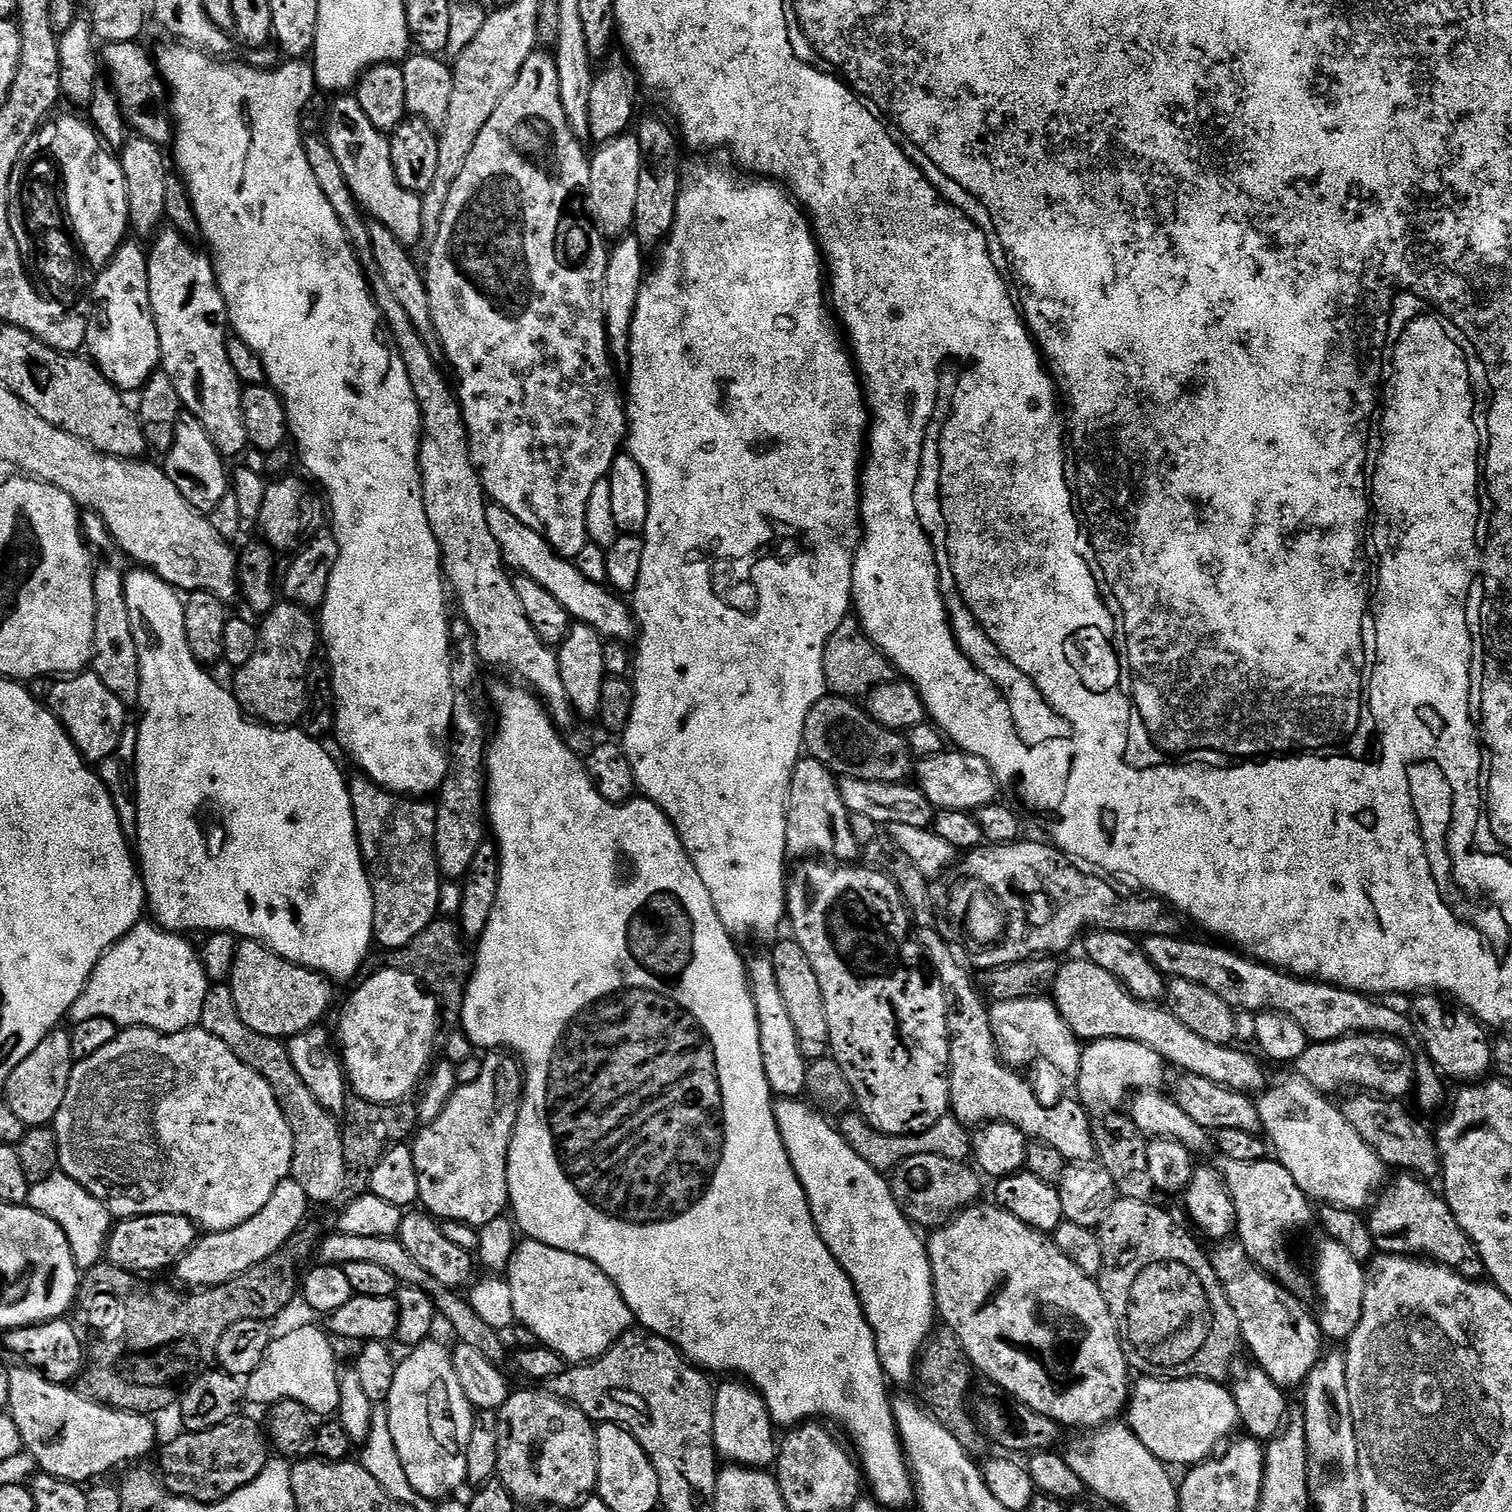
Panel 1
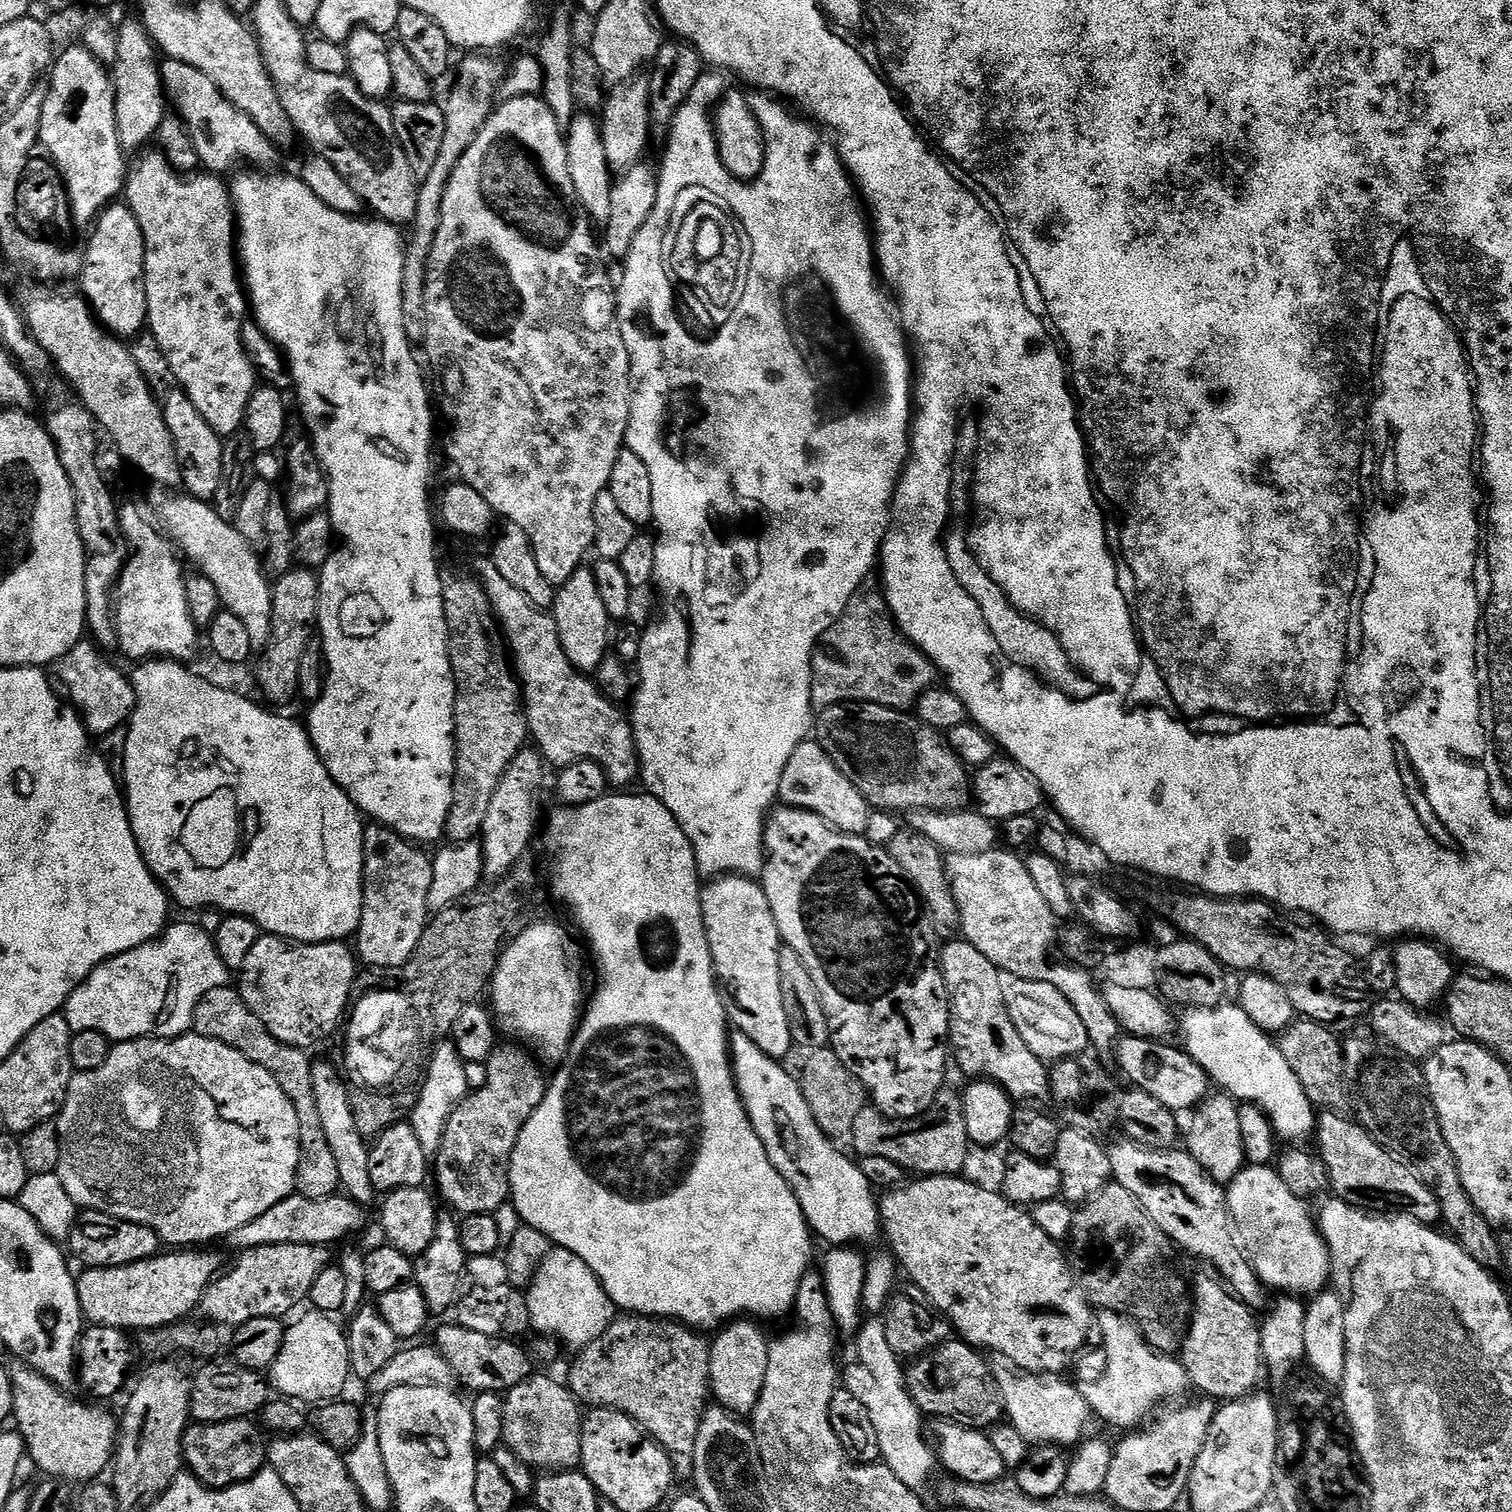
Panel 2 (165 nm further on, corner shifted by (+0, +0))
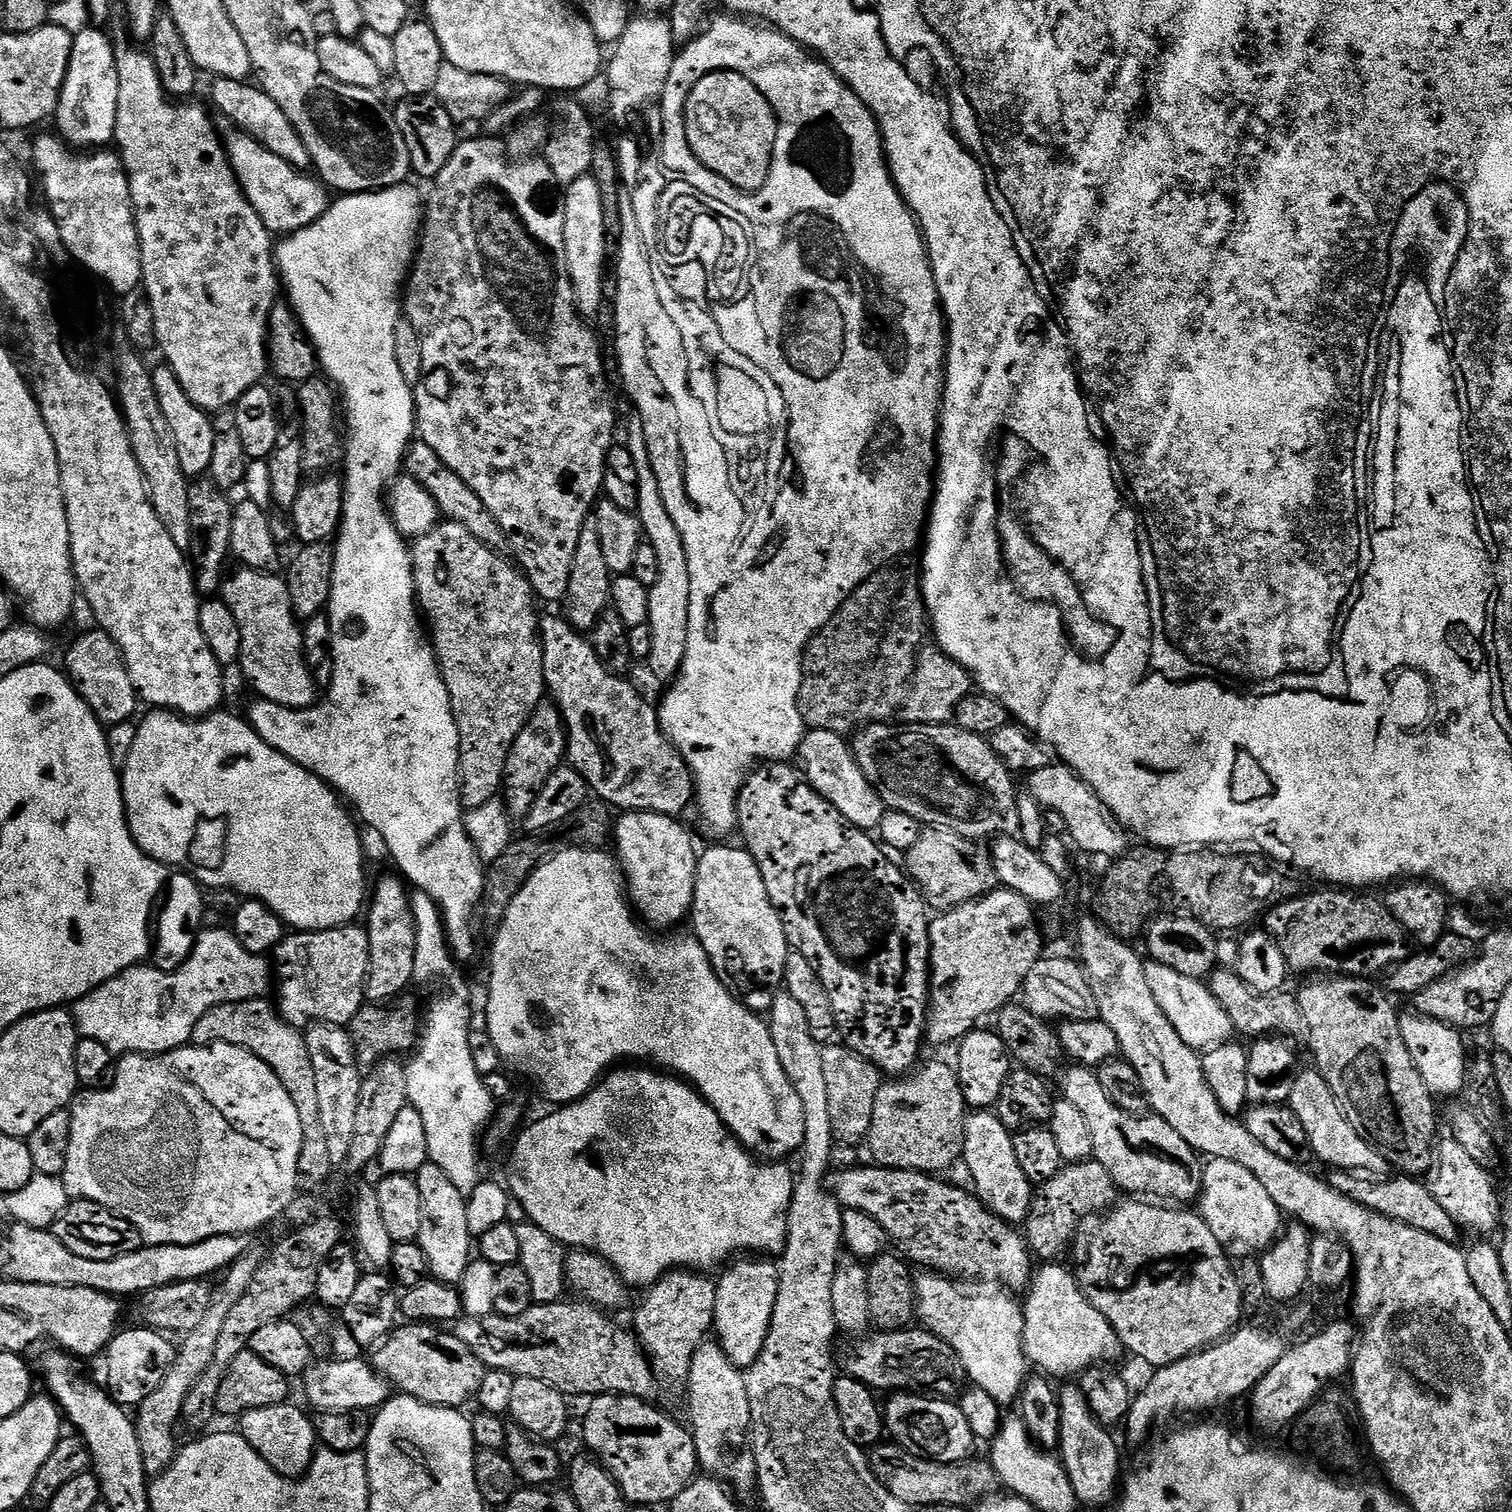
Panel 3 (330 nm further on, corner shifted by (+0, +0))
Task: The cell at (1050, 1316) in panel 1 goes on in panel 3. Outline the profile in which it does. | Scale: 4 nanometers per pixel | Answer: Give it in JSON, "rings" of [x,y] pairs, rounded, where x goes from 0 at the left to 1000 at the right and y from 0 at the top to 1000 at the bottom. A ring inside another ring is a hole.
{"rings":[[[576,772],[556,772],[551,774],[546,782],[556,799],[578,805],[581,811],[586,813],[588,821],[591,823],[593,822],[596,825],[595,827],[604,837],[609,836],[609,839],[621,841],[630,845],[650,845],[653,848],[664,847],[663,851],[667,853],[673,853],[672,852],[677,853],[682,850],[684,843],[684,835],[683,836],[684,831],[678,818],[670,810],[658,804],[648,794],[647,791],[644,790],[640,785],[632,786],[630,783],[624,783],[622,779],[612,775]]]}

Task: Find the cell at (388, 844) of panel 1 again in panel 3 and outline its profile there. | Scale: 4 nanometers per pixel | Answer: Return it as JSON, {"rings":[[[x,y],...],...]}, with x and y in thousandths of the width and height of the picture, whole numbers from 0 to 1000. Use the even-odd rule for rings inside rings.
{"rings":[[[264,579],[254,579],[249,585],[249,588],[245,588],[245,597],[242,601],[243,611],[242,616],[245,623],[245,636],[243,637],[243,648],[241,651],[243,661],[246,663],[259,663],[265,657],[271,655],[270,651],[273,650],[274,630],[274,630],[274,608],[272,604],[271,587]]]}

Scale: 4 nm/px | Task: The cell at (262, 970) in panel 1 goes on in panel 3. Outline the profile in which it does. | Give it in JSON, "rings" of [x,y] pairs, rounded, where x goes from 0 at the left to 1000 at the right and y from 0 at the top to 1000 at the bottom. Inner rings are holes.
{"rings":[[[235,610],[228,611],[226,614],[216,614],[212,616],[197,616],[194,616],[192,618],[188,618],[188,622],[183,626],[181,630],[181,664],[184,667],[185,672],[190,677],[194,677],[197,681],[201,681],[208,677],[218,677],[230,679],[237,668],[241,666],[242,663],[242,657],[241,651],[243,648],[243,637],[245,636],[245,623],[243,622],[243,617],[240,613],[235,614]]]}

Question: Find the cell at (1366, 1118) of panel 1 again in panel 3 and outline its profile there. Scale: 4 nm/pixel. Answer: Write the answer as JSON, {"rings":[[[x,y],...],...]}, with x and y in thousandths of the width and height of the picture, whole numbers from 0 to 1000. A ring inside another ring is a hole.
{"rings":[[[805,640],[798,650],[800,657],[806,661],[806,665],[811,668],[815,681],[827,687],[854,687],[862,679],[862,671],[860,667],[860,662],[856,655],[847,655],[846,656],[830,656],[817,642]]]}

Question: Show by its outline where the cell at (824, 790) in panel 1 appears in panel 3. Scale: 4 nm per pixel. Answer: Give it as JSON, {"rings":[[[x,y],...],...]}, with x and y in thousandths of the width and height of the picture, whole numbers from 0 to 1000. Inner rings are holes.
{"rings":[[[540,481],[532,483],[528,498],[528,503],[531,515],[534,516],[542,526],[546,528],[546,530],[549,530],[549,533],[552,533],[552,536],[554,536],[557,541],[562,543],[565,548],[581,548],[583,538],[586,536],[585,531],[578,520],[573,517],[573,512],[570,512],[567,504],[563,500],[562,490],[556,485]]]}

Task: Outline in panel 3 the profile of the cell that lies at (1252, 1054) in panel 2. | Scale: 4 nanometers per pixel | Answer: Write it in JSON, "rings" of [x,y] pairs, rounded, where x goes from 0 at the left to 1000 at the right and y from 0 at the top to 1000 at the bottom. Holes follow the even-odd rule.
{"rings":[[[763,634],[757,637],[757,642],[758,650],[768,666],[769,671],[774,675],[784,692],[790,694],[798,694],[815,687],[816,681],[813,673],[811,668],[806,665],[806,661],[803,660],[803,657],[800,657],[796,648],[784,647],[784,644],[779,644],[779,642],[774,642],[774,639],[769,639],[769,636]]]}

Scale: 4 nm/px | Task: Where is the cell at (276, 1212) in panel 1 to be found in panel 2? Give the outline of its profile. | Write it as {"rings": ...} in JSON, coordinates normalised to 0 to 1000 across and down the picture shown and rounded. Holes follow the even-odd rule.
{"rings":[[[114,827],[112,831],[104,829],[99,833],[95,833],[91,836],[84,836],[77,839],[58,839],[52,842],[50,847],[52,861],[56,868],[56,872],[59,876],[67,878],[79,878],[80,880],[103,880],[116,877],[128,867],[132,864],[132,859],[135,854],[143,846],[146,839],[146,831],[138,827]]]}

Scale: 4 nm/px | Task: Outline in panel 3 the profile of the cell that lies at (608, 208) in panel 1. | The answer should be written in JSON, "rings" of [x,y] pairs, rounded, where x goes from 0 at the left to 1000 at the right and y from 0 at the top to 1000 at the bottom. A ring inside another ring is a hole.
{"rings":[[[423,9],[416,13],[411,25],[407,26],[404,34],[405,38],[403,40],[401,38],[401,40],[401,58],[403,61],[401,72],[407,81],[413,83],[419,75],[426,72],[429,67],[436,67],[444,42],[448,37],[448,30],[446,28],[441,12],[437,9]]]}

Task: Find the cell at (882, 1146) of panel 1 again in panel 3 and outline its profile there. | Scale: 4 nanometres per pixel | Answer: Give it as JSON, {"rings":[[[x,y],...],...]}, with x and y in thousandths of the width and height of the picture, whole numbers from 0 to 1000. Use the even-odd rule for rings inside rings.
{"rings":[[[629,703],[610,706],[582,718],[573,753],[581,772],[622,776],[638,764],[639,731],[632,707]]]}

